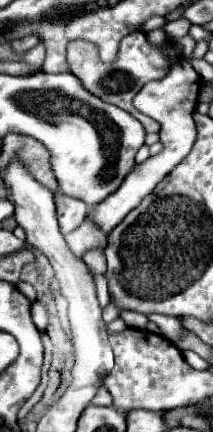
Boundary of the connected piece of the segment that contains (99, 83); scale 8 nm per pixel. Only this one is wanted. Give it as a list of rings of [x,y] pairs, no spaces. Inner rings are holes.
[[[135,31],[135,33],[129,33],[127,37],[123,37],[119,45],[117,61],[111,63],[111,65],[101,63],[95,45],[91,45],[87,41],[71,41],[69,47],[67,47],[67,63],[71,67],[71,73],[81,79],[83,87],[87,91],[91,91],[93,95],[97,95],[99,99],[103,99],[107,103],[113,103],[113,105],[121,107],[123,111],[131,113],[137,121],[141,121],[141,125],[145,127],[147,133],[157,133],[159,131],[159,123],[155,123],[153,119],[141,115],[133,107],[131,101],[133,101],[135,93],[145,83],[149,83],[151,79],[161,79],[161,77],[165,77],[165,73],[169,73],[171,59],[179,61],[179,53],[175,51],[175,47],[171,43],[161,45],[161,47],[159,45],[153,45],[153,43],[147,41],[147,37],[145,37],[143,31]]]

